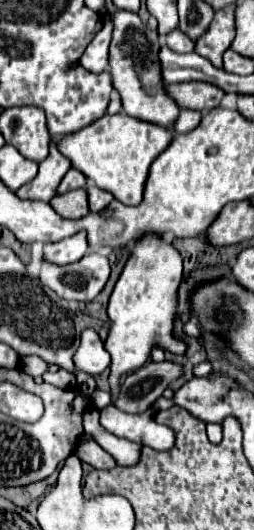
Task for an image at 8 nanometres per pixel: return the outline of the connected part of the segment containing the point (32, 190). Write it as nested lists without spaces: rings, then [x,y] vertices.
[[[51,141],[49,145],[49,157],[39,163],[39,173],[37,177],[29,183],[23,185],[17,195],[21,199],[41,199],[41,201],[51,201],[57,195],[57,187],[65,173],[71,169],[71,161],[63,157],[57,149],[57,143]]]

